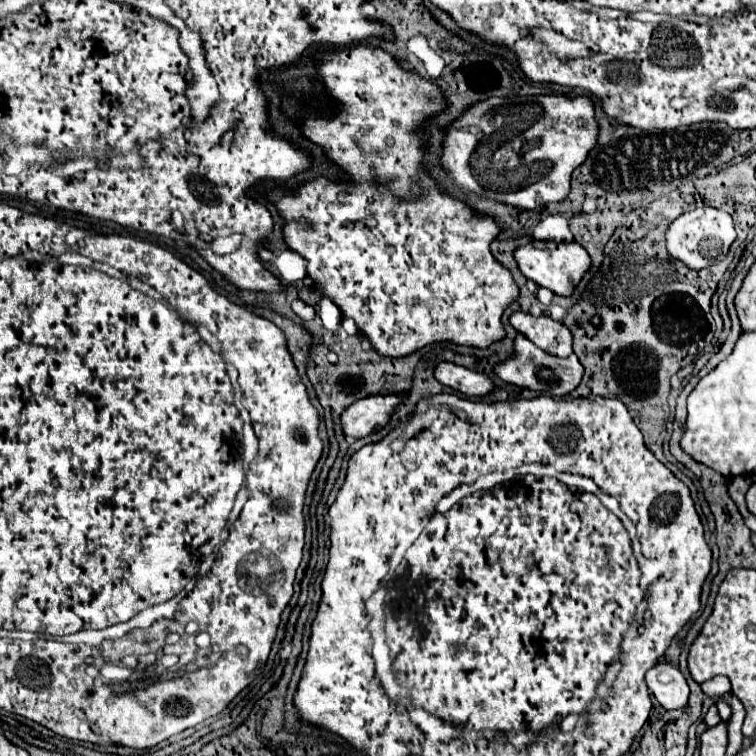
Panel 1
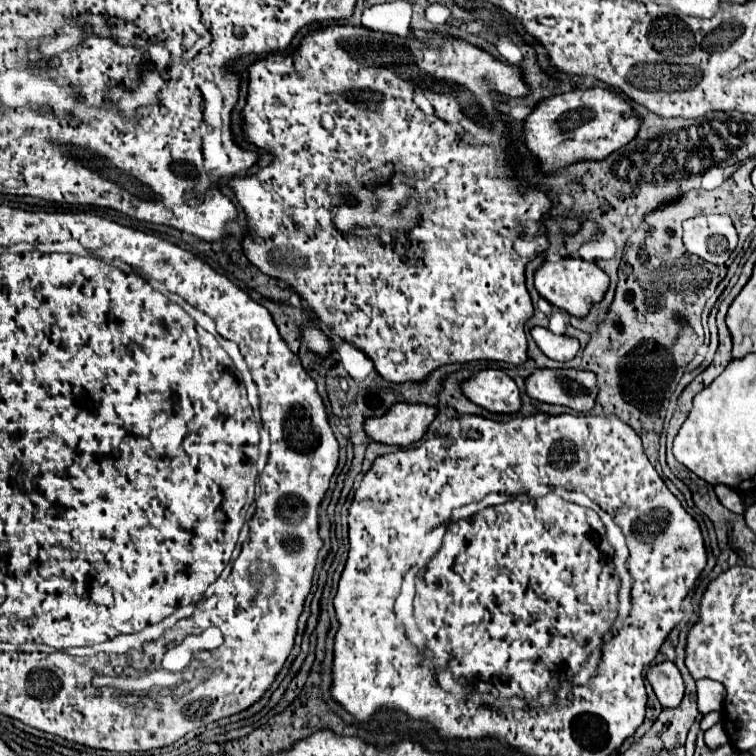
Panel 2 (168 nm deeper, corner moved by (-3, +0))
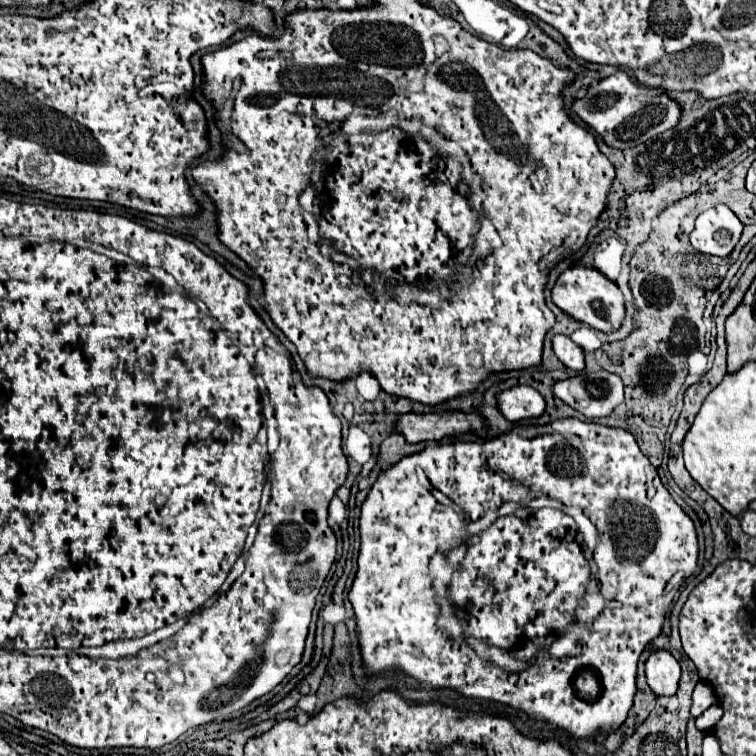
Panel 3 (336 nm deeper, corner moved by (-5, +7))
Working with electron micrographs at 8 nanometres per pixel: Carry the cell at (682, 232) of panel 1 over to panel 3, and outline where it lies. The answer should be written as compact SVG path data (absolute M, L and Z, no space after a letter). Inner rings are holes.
M716 206L696 218L690 242L696 250L712 256L728 256L740 240L744 224L728 206Z

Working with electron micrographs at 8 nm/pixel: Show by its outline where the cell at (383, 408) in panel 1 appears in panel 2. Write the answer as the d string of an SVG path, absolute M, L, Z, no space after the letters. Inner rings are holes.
M394 403L382 417L368 417L364 433L386 445L410 445L418 441L434 419L436 409L422 403Z

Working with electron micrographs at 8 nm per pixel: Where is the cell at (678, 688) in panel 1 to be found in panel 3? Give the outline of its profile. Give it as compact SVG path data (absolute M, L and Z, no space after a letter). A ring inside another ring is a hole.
M654 650L646 660L648 686L656 696L674 696L678 690L680 664L666 650Z

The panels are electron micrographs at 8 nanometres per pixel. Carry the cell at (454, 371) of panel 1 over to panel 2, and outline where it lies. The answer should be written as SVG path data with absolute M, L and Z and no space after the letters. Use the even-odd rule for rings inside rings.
M480 369L462 381L462 393L492 413L516 413L522 405L516 383L502 369Z

